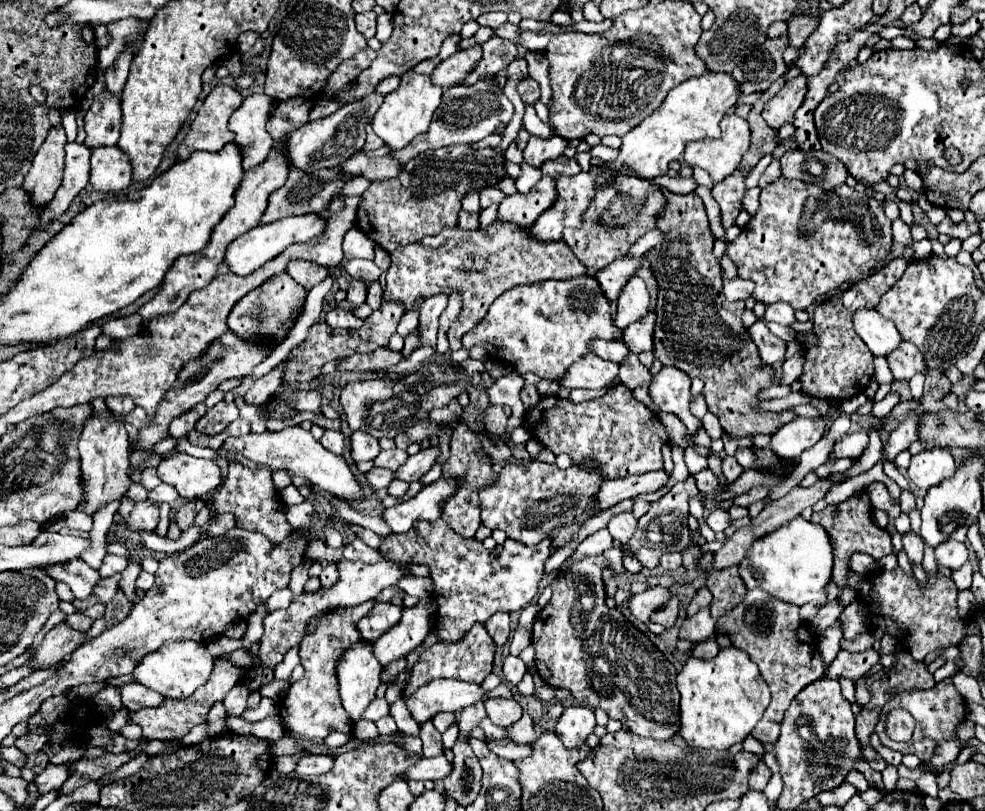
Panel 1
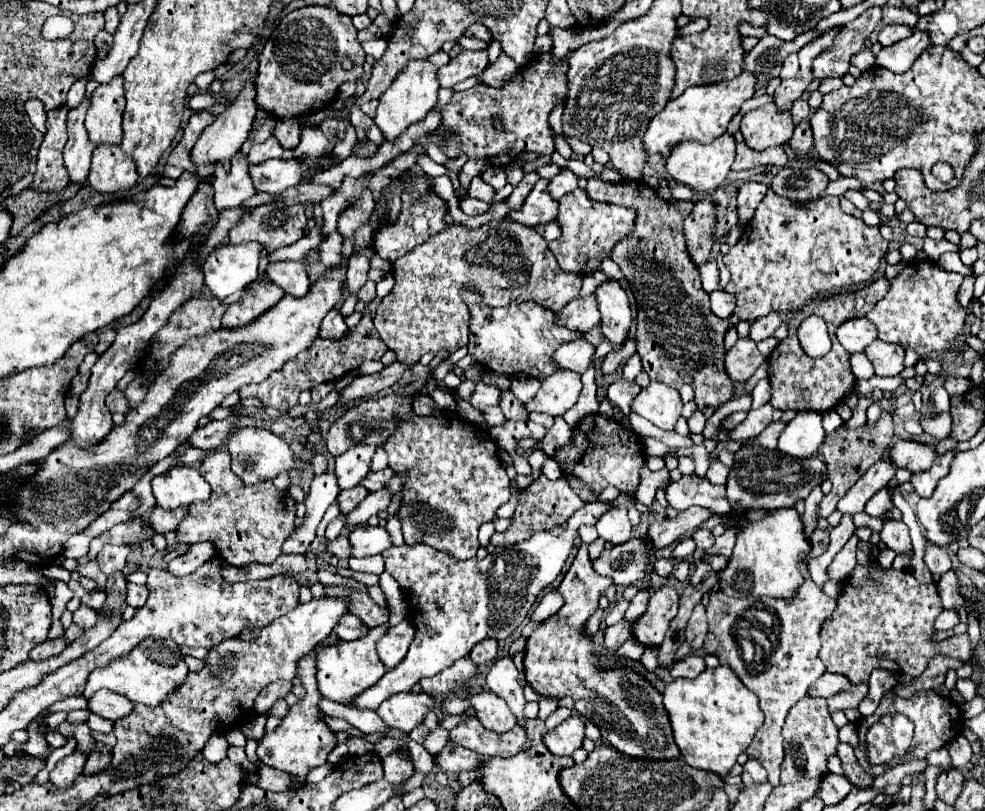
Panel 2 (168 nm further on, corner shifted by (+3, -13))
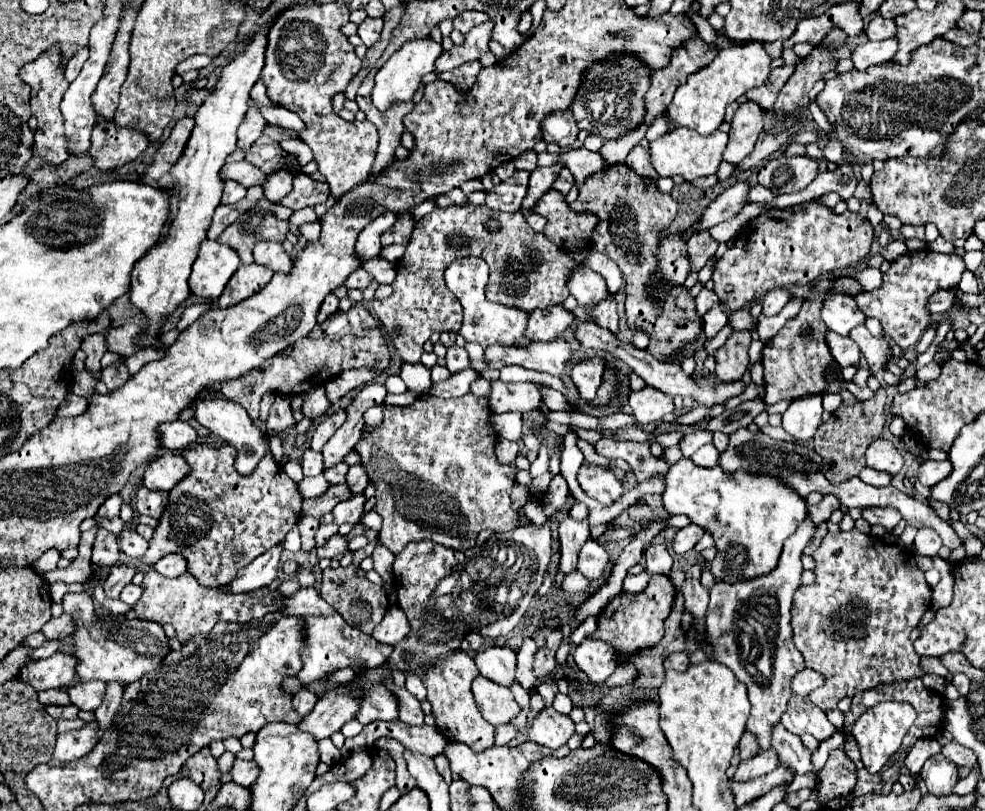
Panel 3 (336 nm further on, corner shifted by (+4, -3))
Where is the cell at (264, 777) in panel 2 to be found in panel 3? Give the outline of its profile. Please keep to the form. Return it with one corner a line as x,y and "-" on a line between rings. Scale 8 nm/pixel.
242,759
234,761
234,767
232,767
232,781
234,783
250,787
258,779
258,775
260,775
260,767
256,765
254,759
252,761
242,761

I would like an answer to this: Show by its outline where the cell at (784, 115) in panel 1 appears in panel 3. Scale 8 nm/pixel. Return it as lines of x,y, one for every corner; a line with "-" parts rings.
746,101
738,107
732,119
732,129
728,133
730,141
724,151
724,161
740,163
744,157
752,153
758,141
758,135
762,133
764,117
766,117
766,111
754,101

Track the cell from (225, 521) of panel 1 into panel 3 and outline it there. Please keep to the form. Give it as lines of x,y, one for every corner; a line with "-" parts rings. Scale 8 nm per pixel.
170,553
170,555
166,555
166,557
162,557
156,565
154,565
154,569
160,573
160,575
164,575
164,577
178,577
178,575
182,575
184,571
186,571
186,559
178,553

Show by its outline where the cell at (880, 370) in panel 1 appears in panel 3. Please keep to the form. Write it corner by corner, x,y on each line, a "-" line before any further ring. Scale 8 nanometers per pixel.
828,331
826,341
830,341
830,351
834,351
834,359
838,359
838,363
842,367
860,363
860,359
862,359
860,347
850,337
834,335
834,331

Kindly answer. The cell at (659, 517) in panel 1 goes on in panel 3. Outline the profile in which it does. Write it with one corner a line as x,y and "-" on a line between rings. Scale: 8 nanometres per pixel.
588,539
582,545
582,551
578,555
578,571
588,577
590,581
600,579
604,575
604,569
608,567
610,557
608,557
608,547
600,545
594,539

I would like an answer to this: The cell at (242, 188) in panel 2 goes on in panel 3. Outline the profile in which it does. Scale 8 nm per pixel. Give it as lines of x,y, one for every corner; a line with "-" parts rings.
228,179
226,181
226,187
224,187
224,193
222,193
222,203
226,205
232,205
232,203
238,203
242,197
246,195
246,187

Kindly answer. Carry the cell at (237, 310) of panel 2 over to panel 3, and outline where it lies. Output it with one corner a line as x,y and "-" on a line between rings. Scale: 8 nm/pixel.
242,265
238,267
238,271
234,273
234,279
230,279
230,283
226,285
226,291
218,297
218,305
222,309
238,305
240,301
252,297
254,293
258,293
260,289
264,289
270,279
274,277
274,273
262,265

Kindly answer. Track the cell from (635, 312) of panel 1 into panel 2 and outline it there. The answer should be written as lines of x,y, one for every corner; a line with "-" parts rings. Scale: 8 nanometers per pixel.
603,281
595,289
595,297
601,313
601,331
615,347
619,347
627,339
627,329
633,321
629,297
617,281

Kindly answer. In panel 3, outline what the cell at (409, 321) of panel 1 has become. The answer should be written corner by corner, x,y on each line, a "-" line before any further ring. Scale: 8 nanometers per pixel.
376,367
372,369
350,369
350,371
344,371
340,373
338,377
330,379
326,383
326,395
328,395
328,401
334,403
336,399
344,397
348,391
356,389
356,387
364,387
366,383
370,381
376,381
378,377
382,377
386,371
378,371

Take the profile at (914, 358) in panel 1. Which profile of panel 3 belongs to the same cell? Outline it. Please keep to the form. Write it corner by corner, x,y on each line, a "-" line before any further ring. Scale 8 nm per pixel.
862,325
862,327
856,327
850,337
858,343
864,359
868,361
868,367
872,373
878,373
880,369
884,369
888,365
888,361
892,359
892,349
890,349
890,343
886,339
878,339
874,335
868,333
868,329

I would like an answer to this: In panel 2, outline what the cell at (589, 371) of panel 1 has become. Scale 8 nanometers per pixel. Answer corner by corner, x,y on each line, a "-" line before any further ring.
555,371
551,377
545,377
541,381
541,389
533,399
525,403
525,409
529,413
549,413
553,417
565,415
569,411
581,393
581,377
579,373
571,371

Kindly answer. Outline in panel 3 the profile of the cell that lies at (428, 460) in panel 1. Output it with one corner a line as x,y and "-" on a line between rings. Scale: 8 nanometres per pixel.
362,493
360,495
352,495
350,499
346,499
346,501
342,501
342,503
338,503
334,507
334,511
332,511
334,513
334,521
338,525
342,525
342,523
354,525
364,513
364,505
366,505
366,497

